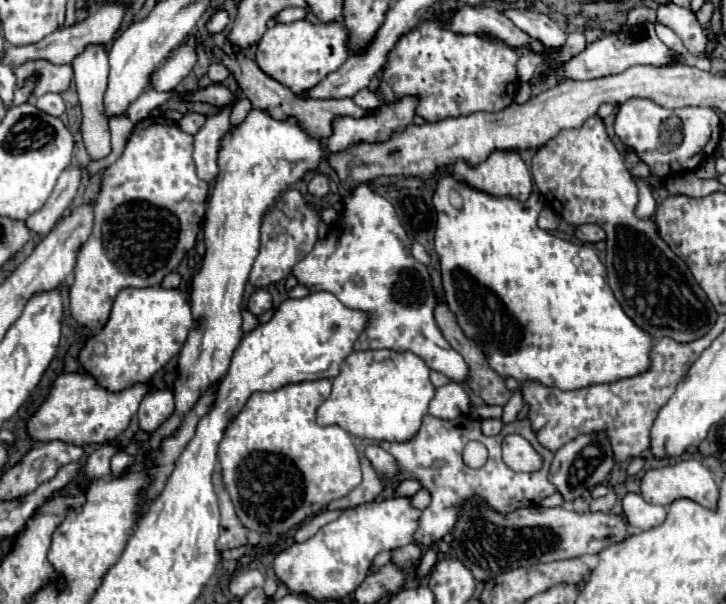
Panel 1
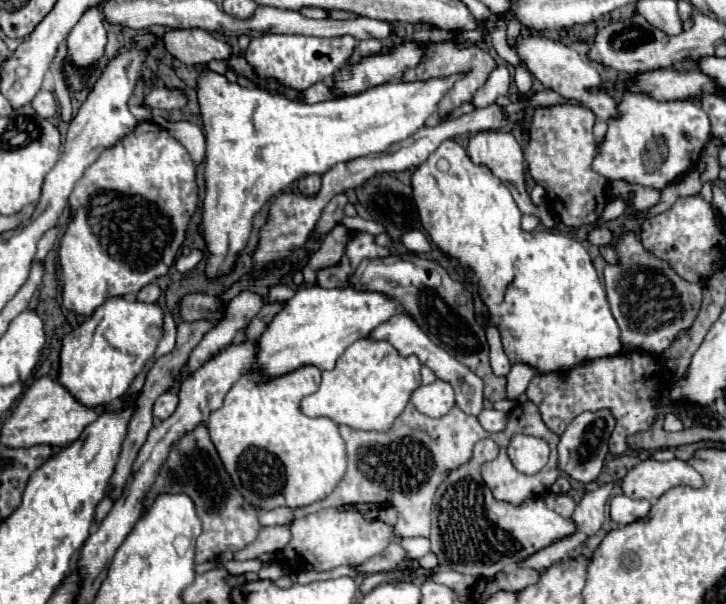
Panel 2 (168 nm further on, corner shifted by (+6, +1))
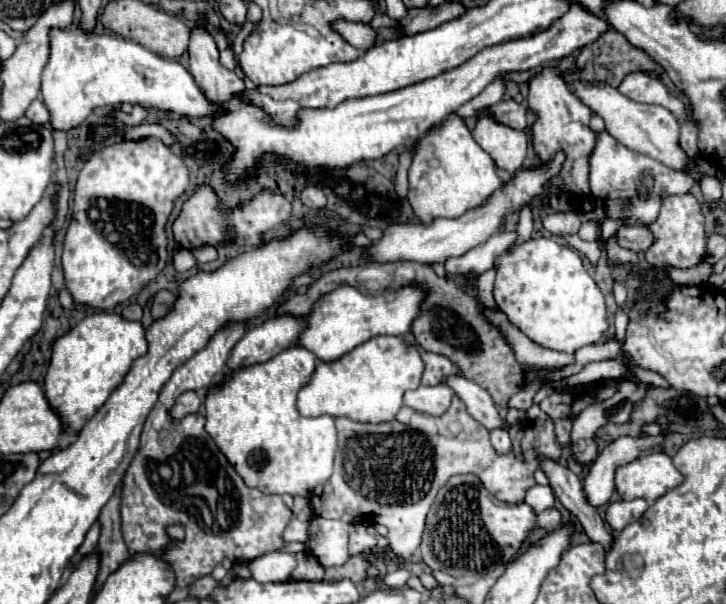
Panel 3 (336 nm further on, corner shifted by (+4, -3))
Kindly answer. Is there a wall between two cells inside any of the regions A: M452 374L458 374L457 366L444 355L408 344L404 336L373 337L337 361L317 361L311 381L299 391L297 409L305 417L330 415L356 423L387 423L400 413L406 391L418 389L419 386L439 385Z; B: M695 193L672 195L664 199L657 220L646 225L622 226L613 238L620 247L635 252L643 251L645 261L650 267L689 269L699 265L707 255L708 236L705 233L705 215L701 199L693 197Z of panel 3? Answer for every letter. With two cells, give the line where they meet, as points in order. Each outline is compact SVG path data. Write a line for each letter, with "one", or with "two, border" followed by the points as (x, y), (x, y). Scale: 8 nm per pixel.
A: two, border (421, 350), (419, 352), (423, 364), (420, 376), (421, 385)
B: two, border (647, 226), (646, 229), (651, 234), (653, 240), (644, 252)

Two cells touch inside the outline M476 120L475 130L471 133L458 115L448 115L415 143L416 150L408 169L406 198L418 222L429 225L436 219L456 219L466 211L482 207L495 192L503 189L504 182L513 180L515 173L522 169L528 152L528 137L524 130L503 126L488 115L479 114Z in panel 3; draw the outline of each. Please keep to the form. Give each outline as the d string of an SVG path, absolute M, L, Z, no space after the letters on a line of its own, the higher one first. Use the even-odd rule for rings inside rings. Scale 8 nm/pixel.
M448 115L442 123L430 128L415 143L416 150L408 169L406 198L418 222L424 225L436 219L456 219L466 211L482 207L504 182L491 157L473 139L466 123L458 115Z
M479 114L476 120L473 139L491 157L503 182L513 180L527 156L527 134L496 123L488 115Z

